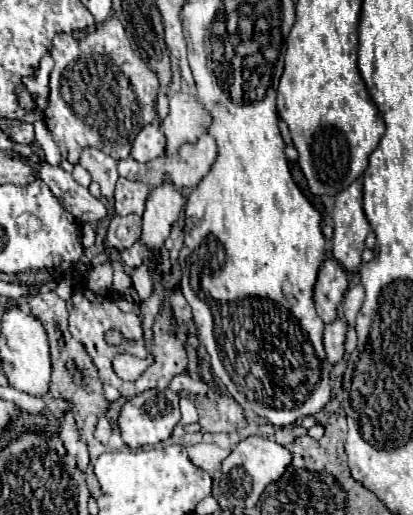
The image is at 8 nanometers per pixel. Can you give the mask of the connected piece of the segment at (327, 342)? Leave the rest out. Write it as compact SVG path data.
M336 318L334 322L324 326L324 350L328 362L336 364L344 356L344 338L346 338L346 322L344 318Z

